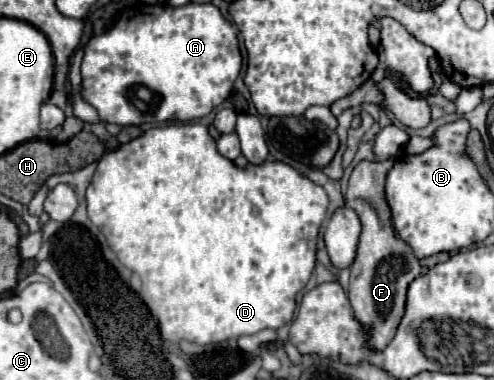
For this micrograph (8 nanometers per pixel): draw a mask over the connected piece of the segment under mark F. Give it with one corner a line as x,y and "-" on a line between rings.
394,158
362,160
354,166
350,180
348,180
348,188
346,188
346,204
356,210
356,214
360,216
360,222
362,222
358,252
356,252
354,264
350,266
350,304
352,304
352,310
358,318
358,322
370,328
370,334
372,334
370,346
376,348
376,350
386,348
388,342
394,338
396,326
400,324
400,318
404,314
406,288
420,274
420,268
422,268
420,260
414,256
414,250
402,238
396,236
396,230
394,230
394,224
392,224
392,212
390,212
386,196
384,196
384,180
386,180
386,174
392,166
394,166

